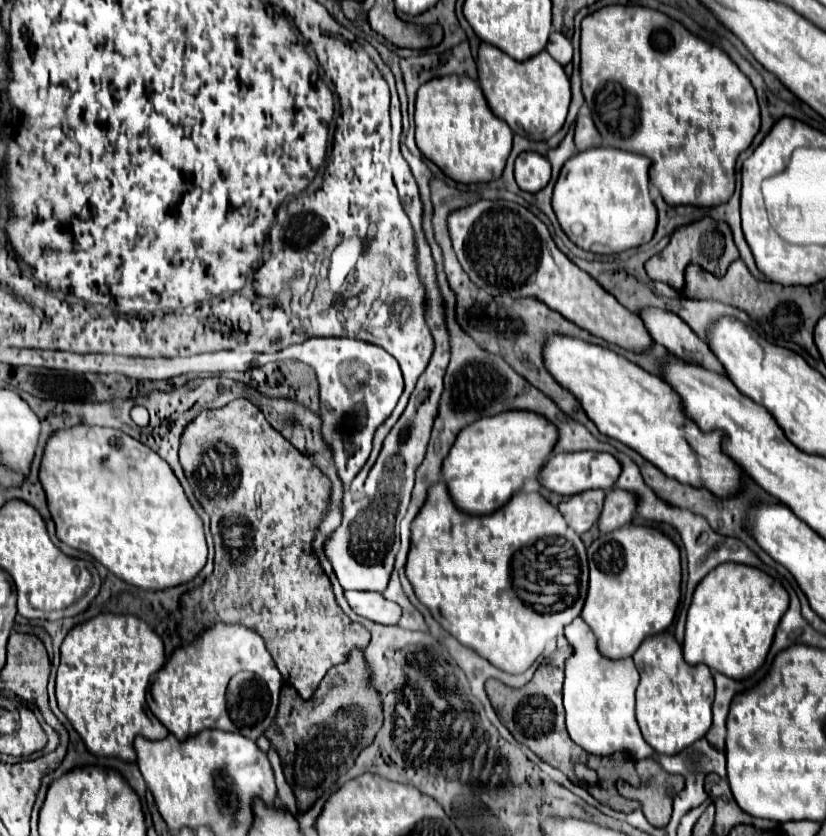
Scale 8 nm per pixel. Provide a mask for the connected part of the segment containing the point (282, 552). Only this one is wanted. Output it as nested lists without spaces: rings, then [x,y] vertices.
[[[237,398],[233,402],[229,402],[227,406],[219,408],[219,410],[209,410],[209,412],[201,412],[183,432],[183,438],[181,438],[181,448],[179,448],[179,460],[181,460],[181,466],[185,470],[185,476],[189,478],[191,482],[191,488],[195,492],[195,496],[199,498],[199,502],[203,504],[203,508],[207,510],[207,514],[211,516],[211,534],[213,534],[213,540],[215,540],[215,570],[213,574],[205,580],[203,588],[197,588],[193,590],[189,596],[183,596],[181,598],[181,638],[185,644],[191,644],[195,642],[203,630],[209,630],[211,626],[215,626],[217,622],[223,622],[223,624],[241,624],[241,626],[247,626],[251,630],[255,630],[263,640],[265,640],[265,646],[269,650],[269,654],[273,656],[281,676],[287,680],[287,684],[291,684],[301,698],[311,698],[311,694],[317,690],[319,682],[323,680],[323,676],[329,672],[329,668],[337,666],[337,664],[343,664],[347,662],[351,650],[359,648],[359,650],[365,650],[365,646],[369,644],[369,632],[361,626],[361,624],[353,624],[343,612],[341,608],[335,604],[335,598],[333,598],[333,590],[331,590],[331,582],[329,578],[323,574],[317,558],[311,554],[311,540],[313,540],[313,532],[315,532],[315,526],[317,522],[323,518],[325,510],[327,510],[327,500],[329,500],[329,480],[327,476],[311,464],[311,460],[307,456],[303,456],[299,450],[293,448],[291,442],[287,442],[267,420],[265,416],[261,414],[261,410],[251,404],[249,400],[245,398]]]

